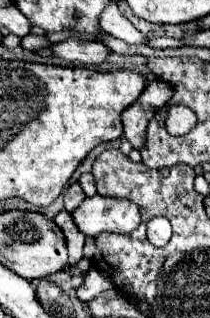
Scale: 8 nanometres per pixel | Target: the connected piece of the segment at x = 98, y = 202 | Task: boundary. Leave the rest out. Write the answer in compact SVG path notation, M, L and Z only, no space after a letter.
M103 195L87 197L73 213L75 225L87 237L97 237L103 231L127 233L141 223L139 207L129 199L111 199Z

